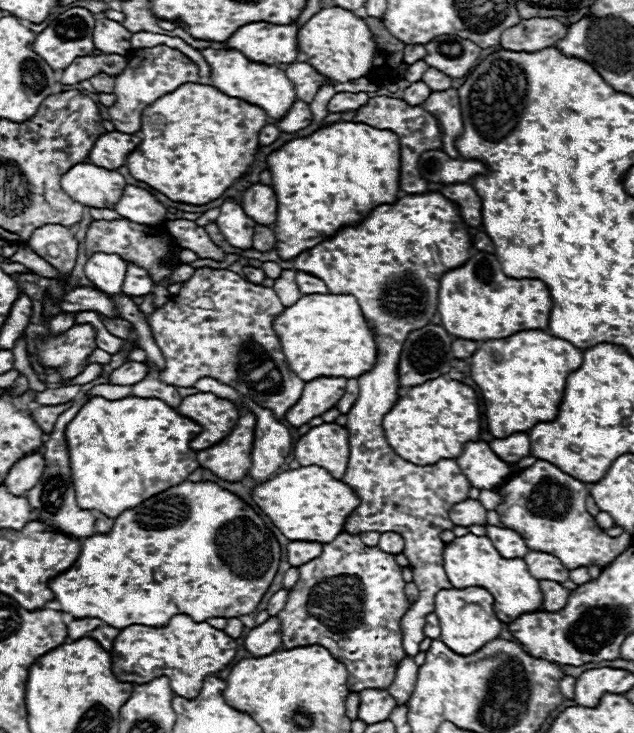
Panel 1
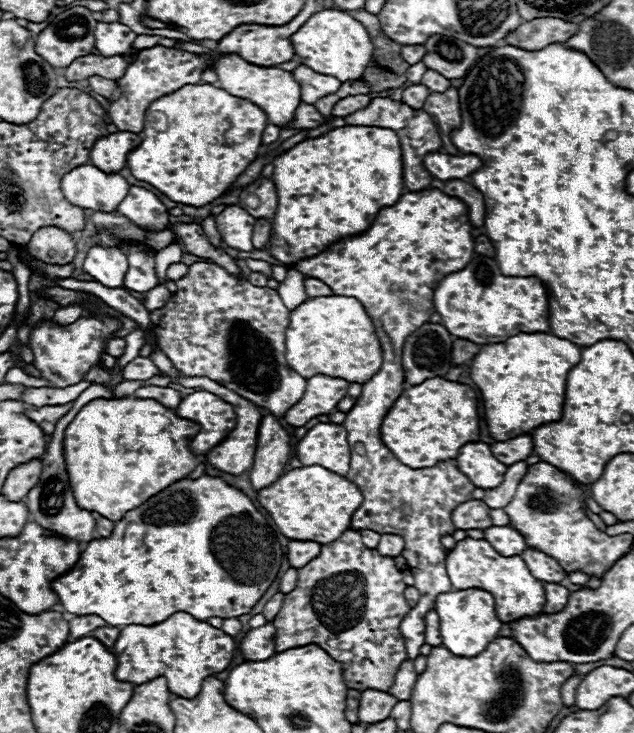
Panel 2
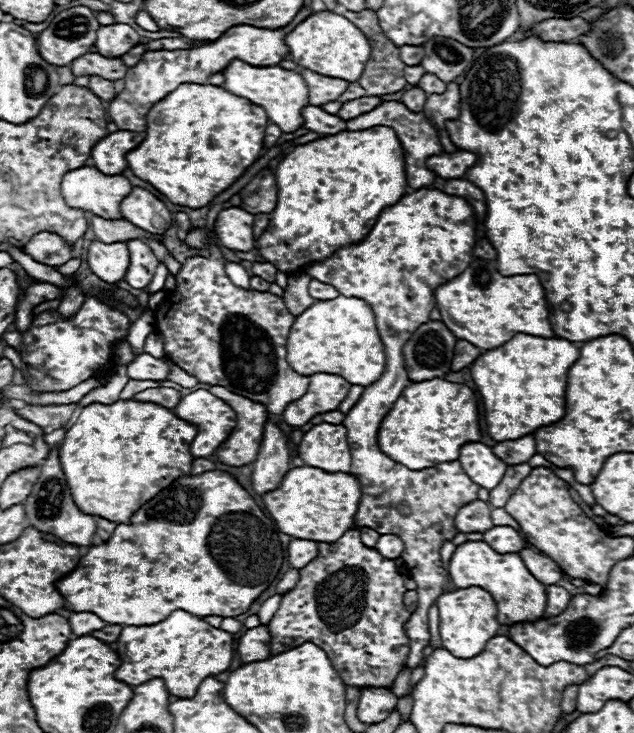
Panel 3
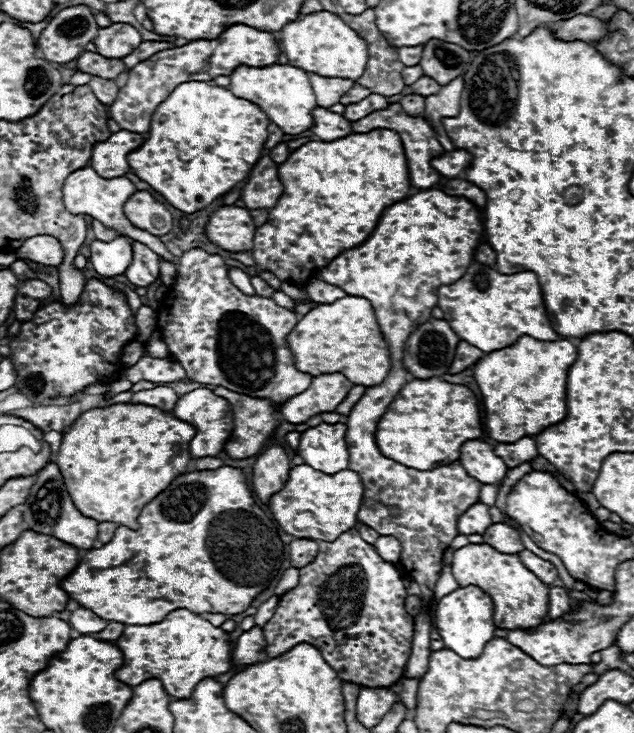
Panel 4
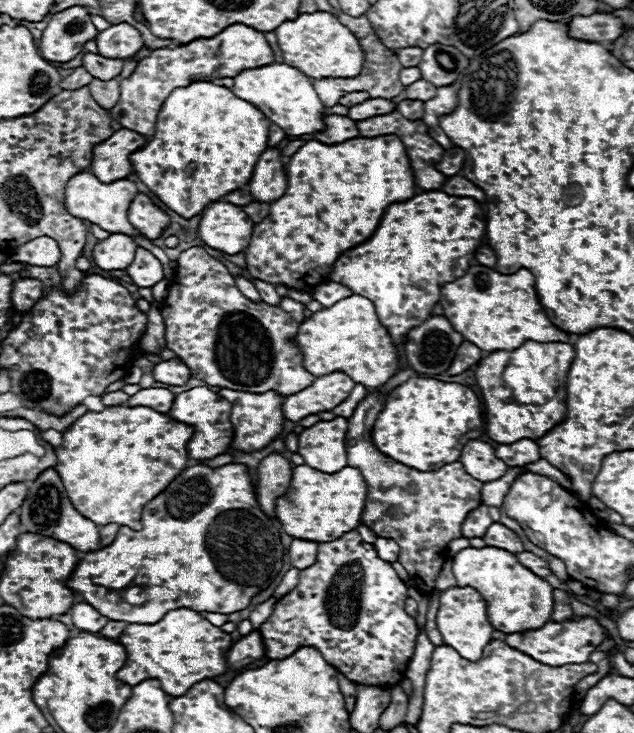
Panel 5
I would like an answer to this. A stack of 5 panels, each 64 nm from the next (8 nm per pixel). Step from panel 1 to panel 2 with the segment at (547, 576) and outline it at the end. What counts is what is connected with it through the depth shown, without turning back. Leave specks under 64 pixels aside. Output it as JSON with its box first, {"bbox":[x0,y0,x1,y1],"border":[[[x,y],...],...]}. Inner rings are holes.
{"bbox":[522,550,568,582],"border":[[[524,550],[522,552],[524,562],[528,564],[528,570],[532,572],[532,576],[536,576],[536,580],[540,582],[560,582],[568,576],[568,572],[558,564],[558,560],[554,560],[552,556],[538,552],[538,550]]]}

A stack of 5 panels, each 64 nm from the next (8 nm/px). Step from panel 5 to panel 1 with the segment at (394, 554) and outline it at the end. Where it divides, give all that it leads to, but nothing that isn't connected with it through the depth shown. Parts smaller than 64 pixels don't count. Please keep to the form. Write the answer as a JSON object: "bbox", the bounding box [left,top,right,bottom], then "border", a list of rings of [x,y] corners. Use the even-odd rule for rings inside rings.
{"bbox":[378,532,404,554],"border":[[[384,532],[384,534],[380,534],[378,548],[388,554],[400,554],[404,548],[404,538],[396,532]]]}

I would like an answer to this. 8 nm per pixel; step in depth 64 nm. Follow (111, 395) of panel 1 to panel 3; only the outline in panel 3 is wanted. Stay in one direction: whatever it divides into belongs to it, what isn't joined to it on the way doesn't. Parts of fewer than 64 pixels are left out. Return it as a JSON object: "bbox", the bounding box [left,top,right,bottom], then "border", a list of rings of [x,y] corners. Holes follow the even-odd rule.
{"bbox":[120,380,162,400],"border":[[[130,380],[130,382],[124,386],[124,390],[120,392],[120,398],[122,398],[122,400],[128,400],[128,398],[132,398],[136,392],[140,392],[140,390],[144,390],[144,388],[158,388],[158,386],[162,386],[162,382],[154,382],[154,380],[146,380],[146,382]]]}

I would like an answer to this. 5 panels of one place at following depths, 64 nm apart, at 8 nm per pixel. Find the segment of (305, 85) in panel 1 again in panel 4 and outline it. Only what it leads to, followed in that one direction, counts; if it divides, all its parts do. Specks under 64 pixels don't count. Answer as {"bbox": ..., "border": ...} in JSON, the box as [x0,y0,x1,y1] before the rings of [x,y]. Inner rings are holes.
{"bbox":[308,74,354,108],"border":[[[308,74],[310,78],[310,86],[314,90],[316,96],[316,104],[322,108],[330,108],[332,104],[336,104],[340,100],[340,96],[344,96],[354,80],[346,80],[346,78],[324,78],[318,74]]]}

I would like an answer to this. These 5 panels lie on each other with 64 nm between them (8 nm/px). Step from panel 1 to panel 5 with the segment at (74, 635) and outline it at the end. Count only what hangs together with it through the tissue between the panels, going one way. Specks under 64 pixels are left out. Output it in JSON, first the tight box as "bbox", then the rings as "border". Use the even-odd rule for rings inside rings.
{"bbox":[70,602,108,634],"border":[[[80,602],[80,604],[72,606],[70,614],[72,614],[74,626],[76,626],[80,632],[92,632],[92,634],[96,634],[96,632],[100,632],[100,630],[106,626],[106,622],[108,622],[108,618],[104,618],[102,614],[98,614],[98,612],[96,612],[90,604],[86,604],[86,602]]]}

